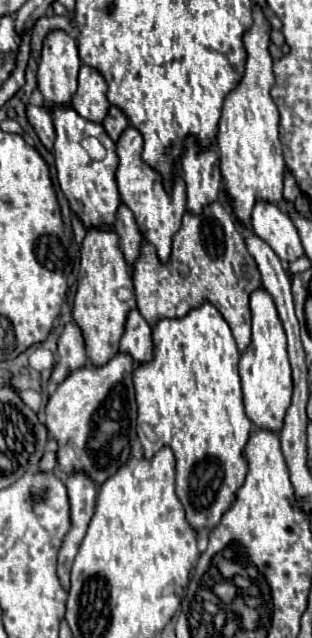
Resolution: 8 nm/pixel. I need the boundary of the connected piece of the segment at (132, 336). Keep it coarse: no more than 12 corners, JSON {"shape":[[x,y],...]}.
{"shape":[[130,311],[120,351],[142,365],[154,357],[152,329]]}

